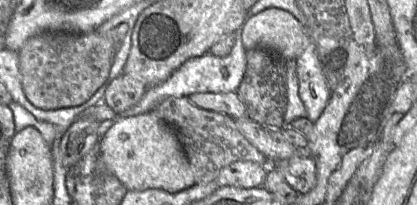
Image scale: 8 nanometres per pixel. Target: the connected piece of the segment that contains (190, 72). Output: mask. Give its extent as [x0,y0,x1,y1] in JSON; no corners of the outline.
[83,28,246,122]

